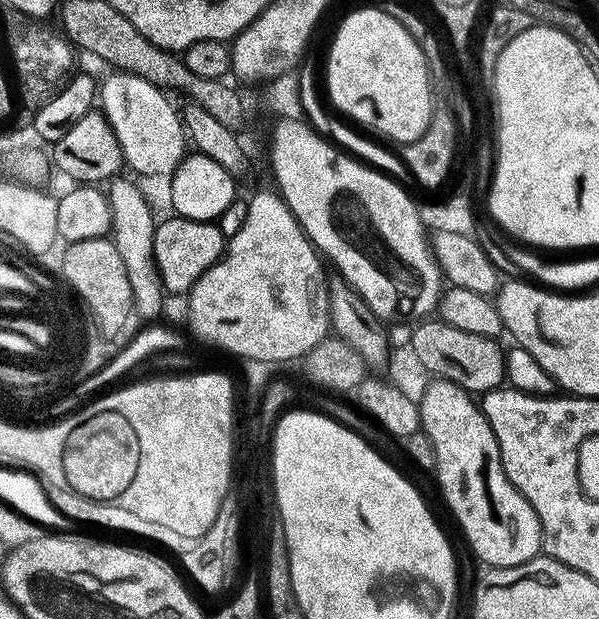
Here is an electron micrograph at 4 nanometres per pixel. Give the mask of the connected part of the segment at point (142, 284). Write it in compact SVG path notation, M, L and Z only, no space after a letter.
M126 176L113 177L108 187L106 195L112 210L112 241L123 259L132 284L135 313L146 320L154 320L161 314L166 299L160 273L156 269L156 260L153 258L153 238L156 236L158 222L154 220L143 192Z

